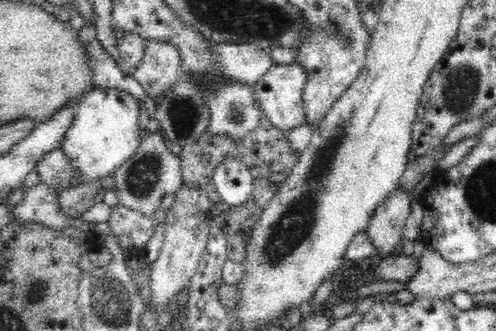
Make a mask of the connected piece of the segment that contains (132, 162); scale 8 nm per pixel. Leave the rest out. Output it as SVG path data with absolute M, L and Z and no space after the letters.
M149 133L147 138L141 139L137 152L125 160L123 165L115 172L114 188L119 191L120 203L144 216L153 216L159 208L163 198L177 192L182 185L180 155L175 155L167 148L166 138L161 133Z

